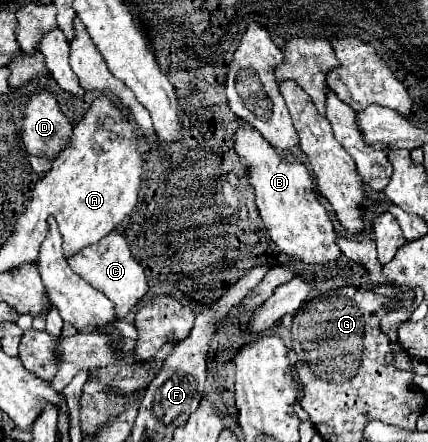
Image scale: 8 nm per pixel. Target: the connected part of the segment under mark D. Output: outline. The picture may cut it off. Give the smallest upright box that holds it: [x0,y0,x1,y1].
[23,89,73,159]

